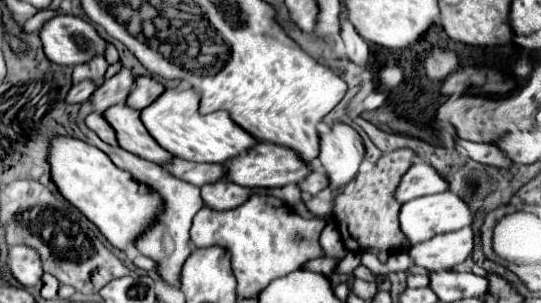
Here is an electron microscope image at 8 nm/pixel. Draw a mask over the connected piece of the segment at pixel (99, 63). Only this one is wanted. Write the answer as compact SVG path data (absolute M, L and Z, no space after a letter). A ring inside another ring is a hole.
M94 56L92 60L88 60L88 64L78 64L74 66L74 82L80 82L84 78L94 80L98 86L104 82L104 72L108 68L108 62L104 60L104 56Z

